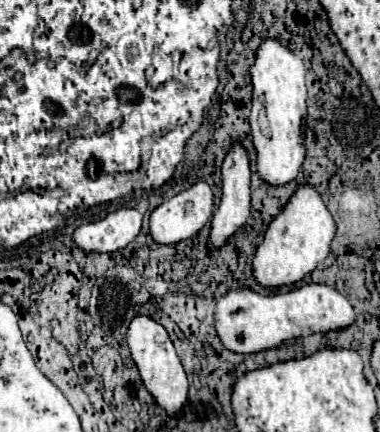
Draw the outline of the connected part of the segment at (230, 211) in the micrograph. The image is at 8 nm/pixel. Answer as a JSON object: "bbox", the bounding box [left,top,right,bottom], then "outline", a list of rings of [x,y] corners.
{"bbox":[210,142,250,248],"outline":[[[234,142],[222,164],[222,200],[212,218],[210,246],[214,248],[222,246],[246,222],[248,214],[250,214],[250,160],[248,150],[240,142]]]}

